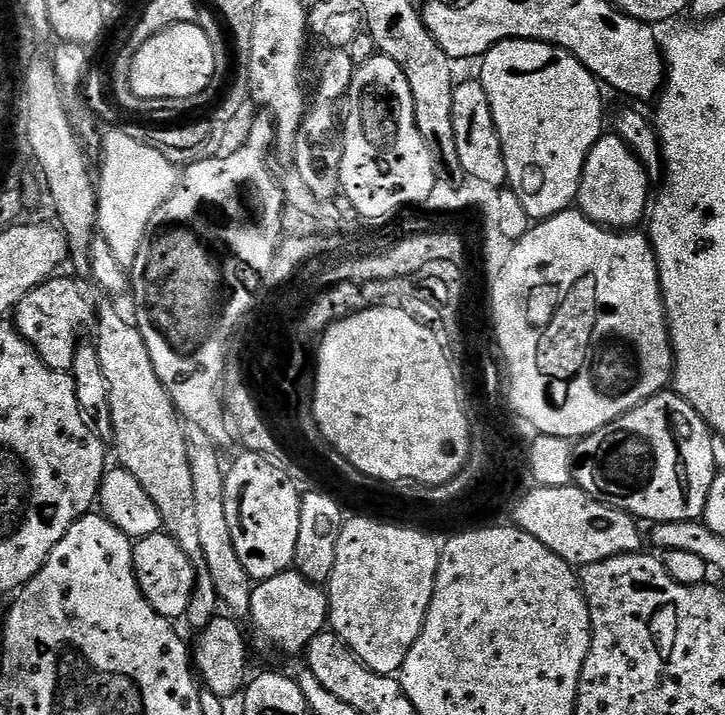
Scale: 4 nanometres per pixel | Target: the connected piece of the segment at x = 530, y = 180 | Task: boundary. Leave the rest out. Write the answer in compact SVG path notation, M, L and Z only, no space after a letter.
M499 40L484 53L479 64L478 79L486 90L486 98L490 98L494 126L502 142L502 154L508 175L507 187L518 196L526 214L533 221L542 221L567 209L571 205L568 203L571 200L573 203L580 195L584 163L590 150L605 131L601 85L592 75L592 71L582 66L582 62L578 62L574 54L544 40Z

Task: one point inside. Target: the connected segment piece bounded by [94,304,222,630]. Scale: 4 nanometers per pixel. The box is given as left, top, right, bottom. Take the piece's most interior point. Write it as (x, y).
(148, 431)

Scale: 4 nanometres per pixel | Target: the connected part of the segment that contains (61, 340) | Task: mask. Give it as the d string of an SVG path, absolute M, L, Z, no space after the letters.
M49 278L31 288L14 309L14 323L46 366L68 372L74 362L76 345L82 340L80 327L84 324L84 316L91 312L93 315L94 304L92 308L87 294L74 281L60 279Z

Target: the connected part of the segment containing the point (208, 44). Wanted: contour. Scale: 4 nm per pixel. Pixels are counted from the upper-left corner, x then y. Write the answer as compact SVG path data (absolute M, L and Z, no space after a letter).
M199 23L171 24L154 34L136 52L130 78L135 95L146 102L152 100L188 100L196 96L212 80L216 72L216 48Z

